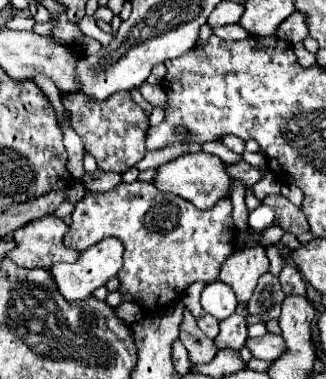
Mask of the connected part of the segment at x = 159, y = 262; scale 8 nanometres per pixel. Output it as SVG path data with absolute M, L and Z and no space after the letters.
M143 181L119 183L113 191L87 193L87 197L75 205L73 221L69 233L65 235L65 245L83 251L107 237L121 239L125 245L125 263L117 275L121 279L119 291L125 295L127 301L135 301L145 309L159 311L171 301L177 301L183 295L185 287L189 287L191 283L195 281L211 283L219 277L221 263L235 251L235 227L231 221L231 209L233 207L229 197L221 199L209 211L199 211L183 197L161 193L153 183Z

